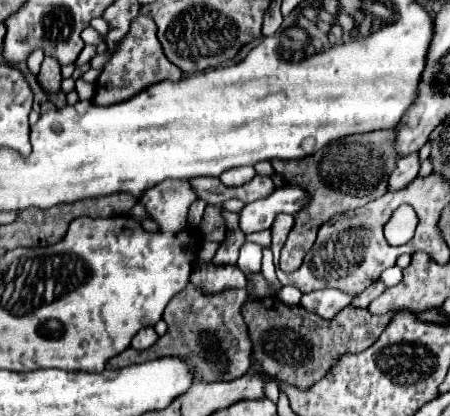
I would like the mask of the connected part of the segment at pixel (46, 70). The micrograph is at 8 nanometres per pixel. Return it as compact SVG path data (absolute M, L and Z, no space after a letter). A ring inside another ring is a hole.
M45 56L43 64L41 64L41 70L37 74L37 82L39 86L49 92L49 94L57 94L61 92L61 66L57 64L57 60Z

